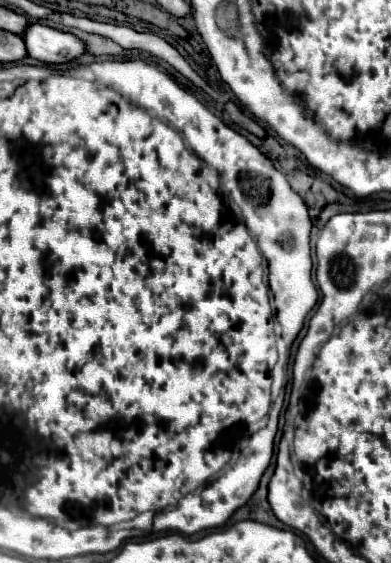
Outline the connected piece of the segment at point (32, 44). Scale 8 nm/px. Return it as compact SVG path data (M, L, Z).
M40 23L26 25L22 39L28 55L42 63L66 63L84 53L84 43L78 37Z

